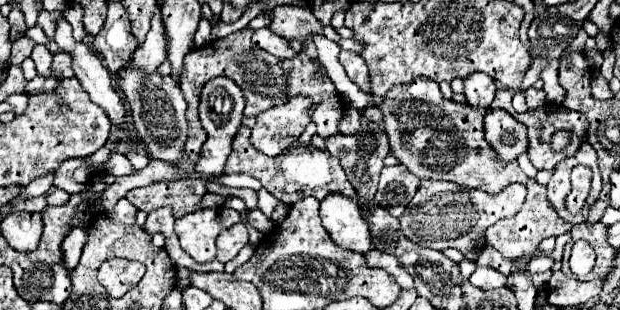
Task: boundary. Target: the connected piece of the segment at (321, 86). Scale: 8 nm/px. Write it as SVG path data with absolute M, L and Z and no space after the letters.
M250 29L236 31L224 39L214 39L212 43L204 45L200 49L192 49L184 59L184 73L180 79L180 87L182 87L182 93L188 103L188 111L186 111L188 141L186 141L184 151L192 161L198 161L198 151L202 149L202 143L207 138L206 131L202 129L200 119L198 119L200 91L206 81L210 81L218 75L230 77L242 89L244 99L246 99L246 115L248 117L256 117L262 111L268 111L270 107L284 103L294 95L306 95L306 97L312 97L316 103L312 121L316 123L317 135L330 137L330 135L338 133L340 119L344 117L344 103L342 103L342 97L336 91L334 83L326 77L322 77L322 79L314 77L314 67L306 53L298 53L294 59L276 59L274 55L270 55L262 49L256 49L250 43L250 37L252 37Z

